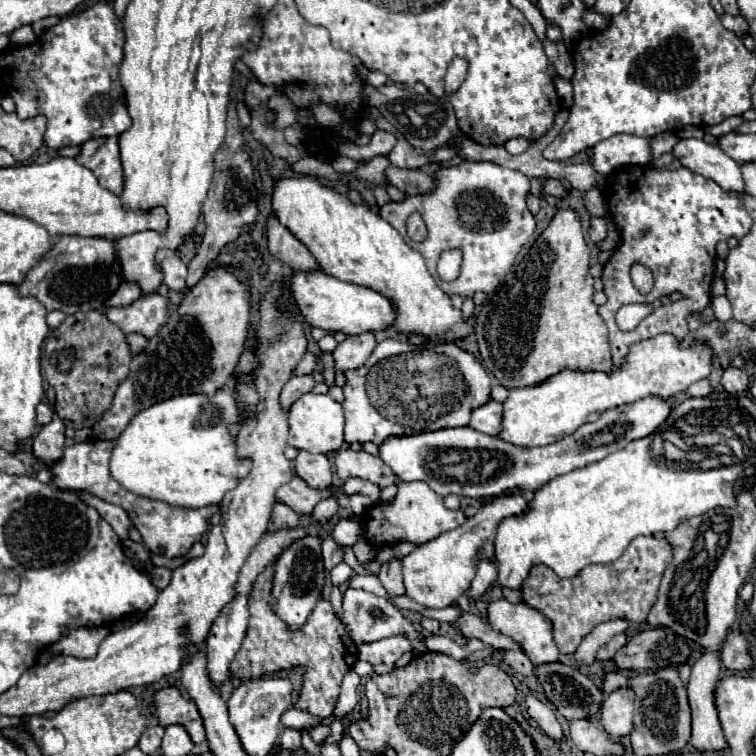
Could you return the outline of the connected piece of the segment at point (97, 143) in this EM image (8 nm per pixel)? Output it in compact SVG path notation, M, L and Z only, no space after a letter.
M117 137L85 141L75 161L87 167L89 171L93 171L99 185L105 187L107 191L115 195L123 191L123 169L119 159Z

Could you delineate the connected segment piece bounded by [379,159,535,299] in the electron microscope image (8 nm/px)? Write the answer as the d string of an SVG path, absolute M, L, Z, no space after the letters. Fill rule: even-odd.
M463 159L459 165L451 165L451 167L439 167L435 173L435 187L427 193L421 195L407 195L403 201L389 201L383 207L379 207L379 215L391 223L407 241L409 247L413 247L415 251L419 251L427 263L429 273L433 275L433 279L437 281L437 285L443 289L443 293L447 295L459 295L463 299L473 297L477 291L490 294L503 284L505 275L509 273L509 269L515 263L515 257L519 255L521 247L527 243L527 239L533 235L535 231L535 217L531 215L531 211L525 205L525 199L529 195L529 177L525 177L521 171L503 167L499 163L491 163L491 161L467 161ZM411 213L419 213L427 225L427 239L421 243L415 243L413 239L409 239L407 229L405 229L405 221ZM451 247L461 249L463 253L463 263L461 263L461 273L455 281L445 283L439 279L435 265L439 261L439 255Z

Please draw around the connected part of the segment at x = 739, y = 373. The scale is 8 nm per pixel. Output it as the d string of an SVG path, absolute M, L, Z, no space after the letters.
M727 367L725 373L723 373L723 379L721 379L721 385L725 387L727 393L743 393L749 389L749 377L743 369L737 369L737 367Z

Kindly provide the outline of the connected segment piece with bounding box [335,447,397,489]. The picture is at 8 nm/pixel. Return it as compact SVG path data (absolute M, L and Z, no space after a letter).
M343 447L337 451L335 467L341 481L347 481L349 477L361 477L373 481L381 489L397 481L395 473L379 457L369 455L367 451L353 451L351 447Z

